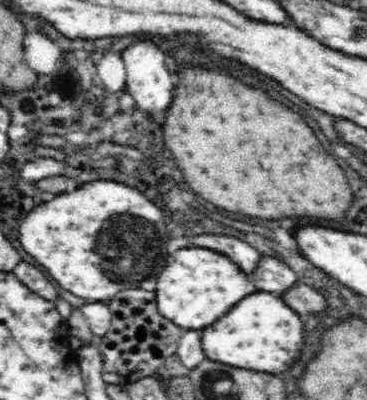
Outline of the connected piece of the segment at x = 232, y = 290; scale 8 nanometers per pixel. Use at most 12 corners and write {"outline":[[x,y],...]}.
{"outline":[[179,249],[157,277],[158,312],[203,329],[255,285],[229,257]]}

